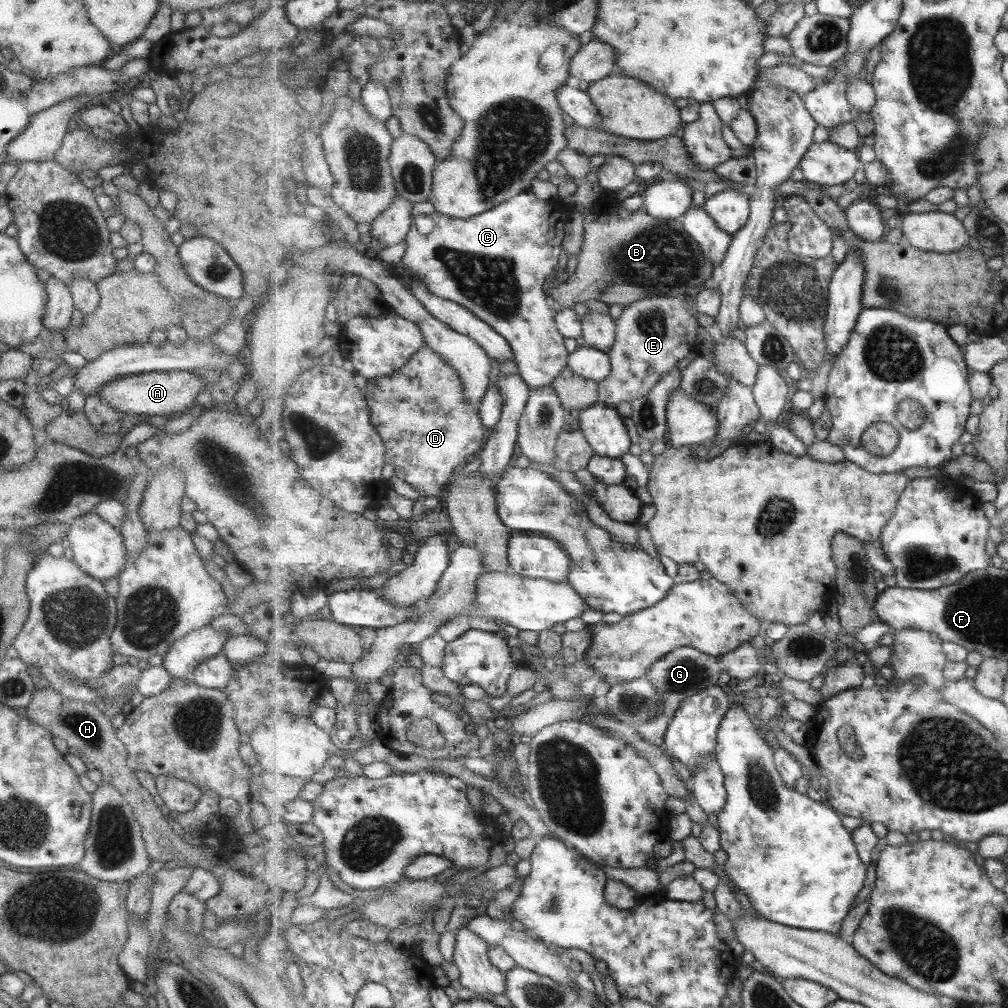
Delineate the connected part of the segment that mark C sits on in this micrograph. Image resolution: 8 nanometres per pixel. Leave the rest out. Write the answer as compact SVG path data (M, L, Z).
M530 190L507 200L482 215L464 219L452 217L435 208L431 202L415 203L412 218L428 216L434 221L429 234L421 234L413 223L406 238L407 252L403 265L407 271L418 274L436 296L455 302L489 324L511 345L519 376L533 389L552 385L568 367L570 353L565 349L565 337L555 322L556 312L550 307L547 278L557 269L559 254L563 252L565 226L571 220L571 210L561 202L561 196L551 199L537 198Z

